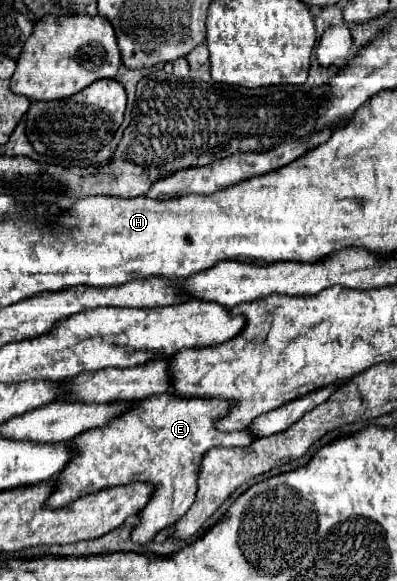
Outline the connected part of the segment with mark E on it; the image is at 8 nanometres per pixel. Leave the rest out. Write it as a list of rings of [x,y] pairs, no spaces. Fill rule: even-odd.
[[[172,392],[134,402],[128,412],[108,426],[88,430],[72,440],[74,458],[60,472],[58,488],[48,498],[48,504],[60,508],[108,486],[136,480],[154,482],[158,490],[144,512],[140,512],[140,524],[132,532],[132,540],[138,544],[152,540],[156,532],[180,520],[192,506],[198,490],[200,460],[210,448],[246,448],[254,442],[250,428],[236,432],[220,432],[216,428],[216,422],[228,414],[230,406],[230,400],[224,398],[178,398]]]

